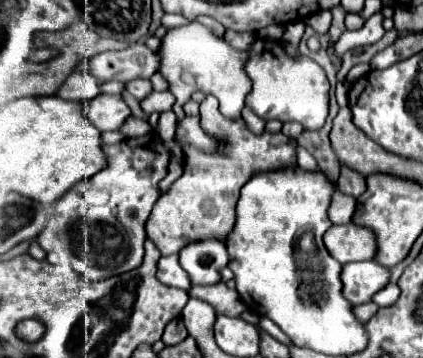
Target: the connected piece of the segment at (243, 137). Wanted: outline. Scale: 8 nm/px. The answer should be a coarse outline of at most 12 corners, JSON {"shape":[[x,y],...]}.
{"shape":[[201,102],[209,154],[183,146],[183,176],[145,226],[163,256],[227,242],[251,174],[297,166],[295,138],[253,134]]}

